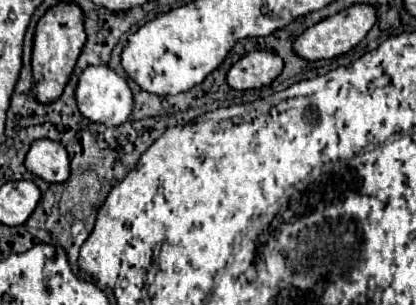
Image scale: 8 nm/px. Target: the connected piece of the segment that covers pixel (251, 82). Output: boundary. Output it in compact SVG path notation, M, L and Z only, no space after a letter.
M249 52L239 58L227 72L227 84L237 90L263 88L271 84L283 70L283 60L271 52Z

